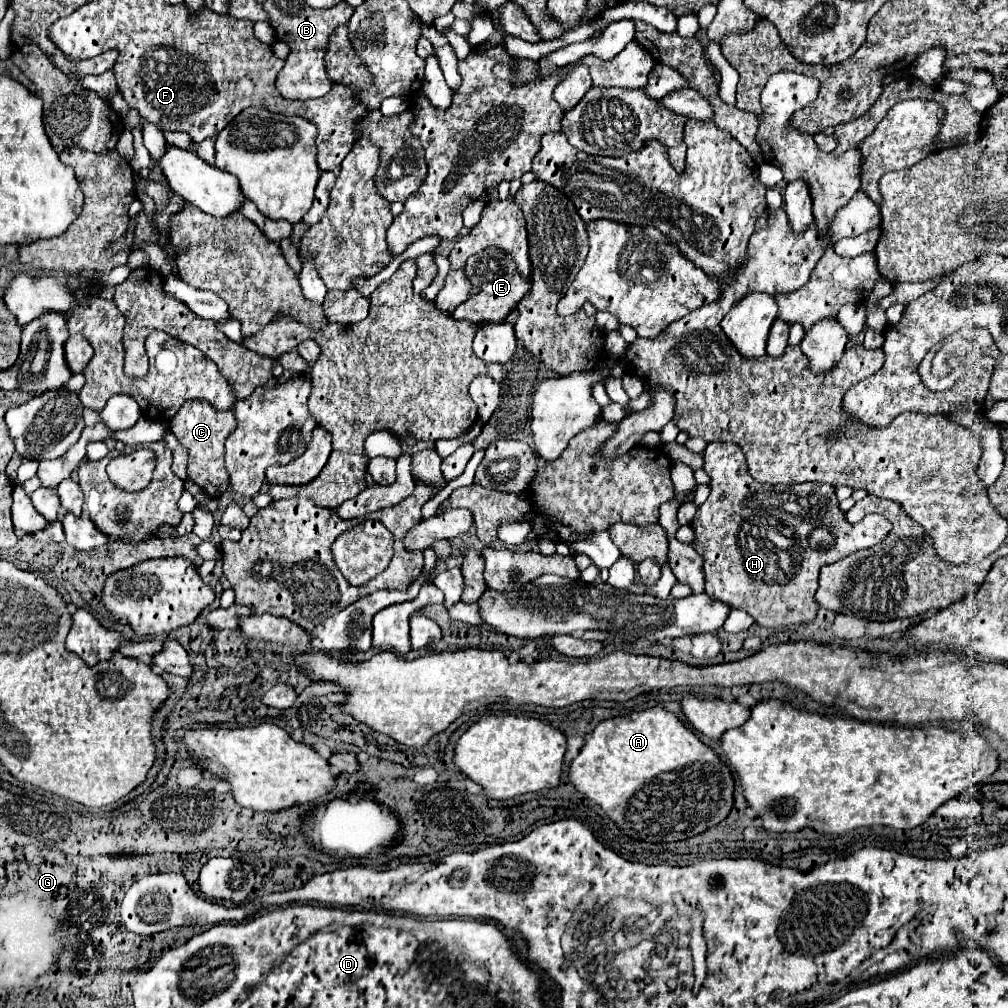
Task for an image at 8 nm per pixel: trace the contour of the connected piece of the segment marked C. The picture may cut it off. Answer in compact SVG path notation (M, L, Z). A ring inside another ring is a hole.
M191 400L183 404L183 408L171 418L171 432L177 436L179 444L187 448L189 452L189 480L193 480L201 490L211 496L219 498L227 486L229 486L229 474L223 466L225 456L225 440L235 430L237 420L231 410L217 410L211 408L211 404L203 404L201 400Z

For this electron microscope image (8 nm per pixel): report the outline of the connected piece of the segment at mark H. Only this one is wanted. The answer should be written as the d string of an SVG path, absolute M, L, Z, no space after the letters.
M709 442L705 452L705 470L707 474L711 476L711 494L707 498L707 502L703 506L699 506L691 526L695 530L695 550L703 556L703 572L705 572L705 592L711 596L711 598L717 598L725 604L729 604L731 608L741 608L745 610L749 616L755 618L755 622L759 626L765 626L765 628L779 628L779 626L791 626L791 624L803 624L803 622L809 622L815 618L817 610L819 610L819 604L815 602L815 592L819 588L817 580L819 580L819 568L829 564L829 562L837 562L841 560L843 556L849 556L851 552L857 552L857 550L863 550L863 548L871 548L875 544L879 544L881 540L887 538L889 530L891 530L891 522L883 516L883 514L867 514L865 522L859 522L859 524L849 524L845 514L841 512L839 508L839 500L835 498L835 490L829 486L829 484L823 484L823 482L803 482L803 484L761 484L757 482L755 478L751 478L749 474L749 468L747 468L747 460L745 460L745 454L743 450L737 446L737 444L731 444L731 442Z

